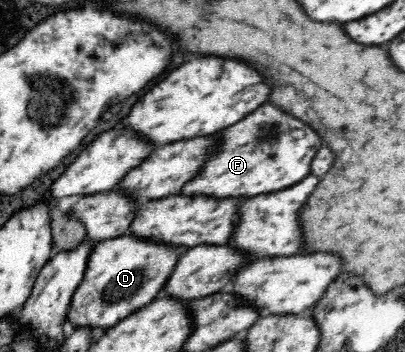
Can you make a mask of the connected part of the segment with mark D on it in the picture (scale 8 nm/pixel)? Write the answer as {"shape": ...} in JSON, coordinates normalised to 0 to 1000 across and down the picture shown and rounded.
{"shape":[[[326,653],[240,688],[222,719],[207,793],[178,844],[170,923],[180,935],[210,923],[267,935],[346,872],[365,866],[398,835],[457,713],[459,702],[449,696],[346,673]]]}

